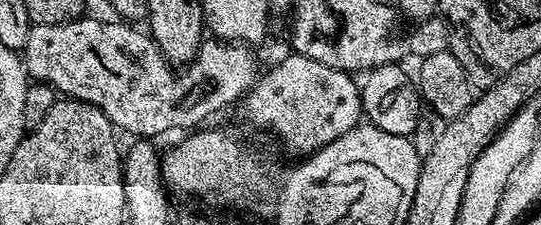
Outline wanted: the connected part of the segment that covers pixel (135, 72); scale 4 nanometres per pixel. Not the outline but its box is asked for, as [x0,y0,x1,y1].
[20,16,260,140]

